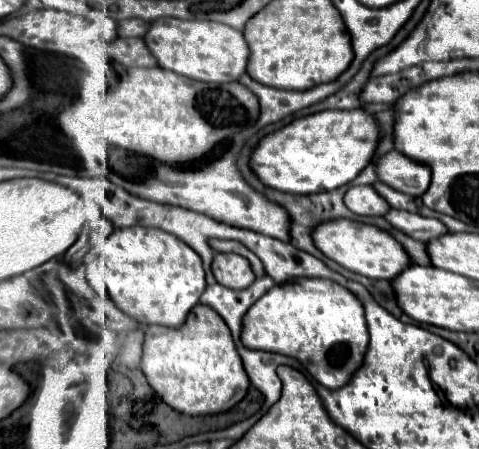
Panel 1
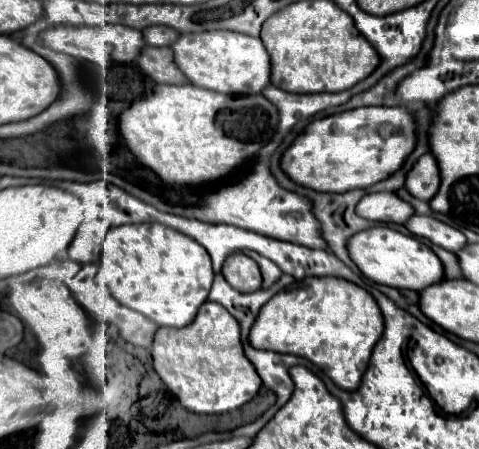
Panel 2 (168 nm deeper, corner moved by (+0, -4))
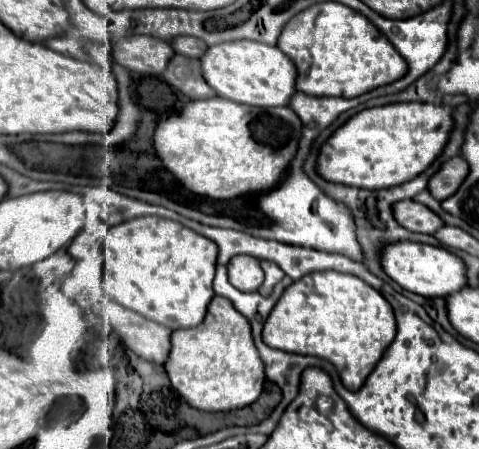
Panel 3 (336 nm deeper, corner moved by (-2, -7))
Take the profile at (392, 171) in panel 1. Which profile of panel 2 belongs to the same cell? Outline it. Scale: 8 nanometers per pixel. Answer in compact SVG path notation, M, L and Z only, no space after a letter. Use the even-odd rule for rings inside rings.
M424 154L418 158L418 162L412 166L412 170L406 174L404 188L418 200L430 200L440 186L440 172L438 164L432 154Z

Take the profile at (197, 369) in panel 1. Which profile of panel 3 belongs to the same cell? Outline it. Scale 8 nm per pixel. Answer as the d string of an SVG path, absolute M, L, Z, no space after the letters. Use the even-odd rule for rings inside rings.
M214 297L208 305L206 319L194 329L176 329L172 333L172 351L166 361L166 373L172 381L172 387L196 409L200 411L232 411L246 405L252 405L264 389L264 363L258 355L258 349L252 341L252 329L248 319L236 311L230 299Z

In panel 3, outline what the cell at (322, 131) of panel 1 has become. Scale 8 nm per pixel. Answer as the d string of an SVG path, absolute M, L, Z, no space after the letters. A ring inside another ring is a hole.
M392 103L384 107L364 109L356 113L346 125L336 129L324 143L318 157L318 173L334 183L346 183L350 187L354 185L362 189L386 189L398 183L406 183L406 179L414 179L416 175L424 173L432 165L432 161L442 155L448 143L448 133L454 129L452 113L452 107L432 103Z

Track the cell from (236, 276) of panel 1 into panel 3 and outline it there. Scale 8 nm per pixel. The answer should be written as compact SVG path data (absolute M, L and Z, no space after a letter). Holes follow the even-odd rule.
M236 255L228 263L228 279L240 291L256 291L264 283L264 271L256 257Z

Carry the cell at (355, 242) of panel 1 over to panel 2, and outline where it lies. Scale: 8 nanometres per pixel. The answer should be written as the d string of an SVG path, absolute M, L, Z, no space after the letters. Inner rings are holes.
M386 226L368 228L352 236L352 240L348 240L348 256L352 256L352 262L358 266L358 270L376 284L420 292L426 286L444 278L442 262L428 246L420 244L412 236L404 236Z

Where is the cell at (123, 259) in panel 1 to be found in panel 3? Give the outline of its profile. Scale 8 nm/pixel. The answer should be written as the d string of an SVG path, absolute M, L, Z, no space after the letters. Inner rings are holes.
M136 217L130 221L122 221L108 229L104 239L104 291L122 307L132 309L146 319L162 323L164 327L182 329L182 327L196 327L202 323L208 303L214 297L212 279L216 267L218 245L204 235L184 227L178 221L164 219L164 217Z

